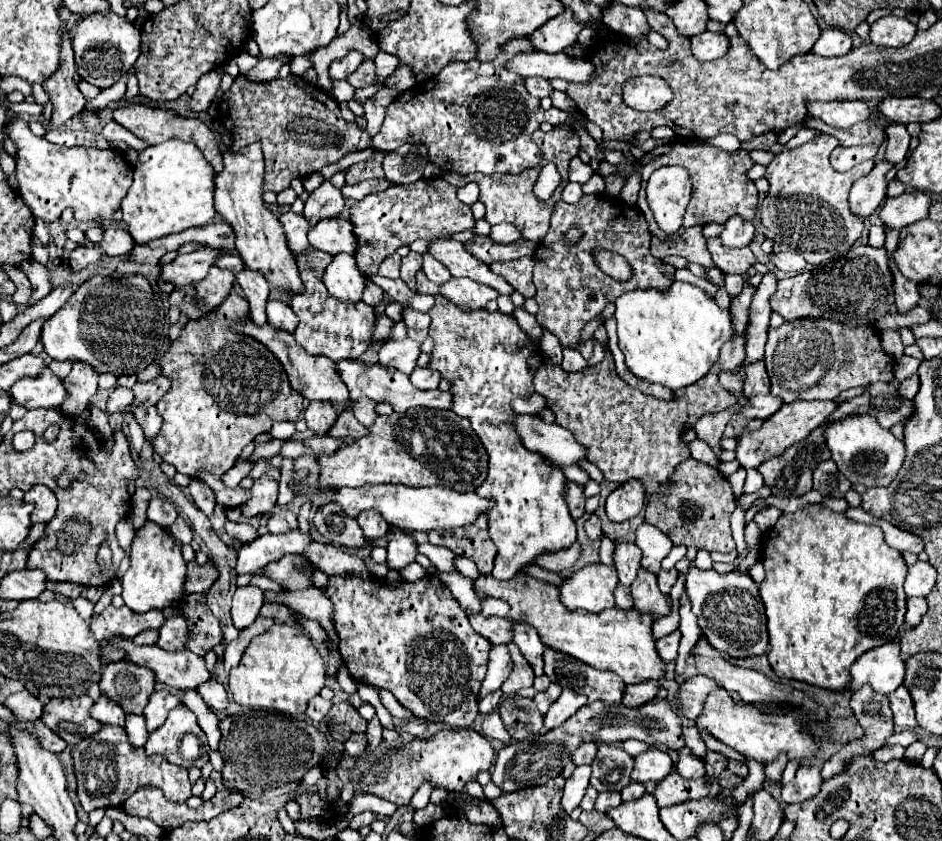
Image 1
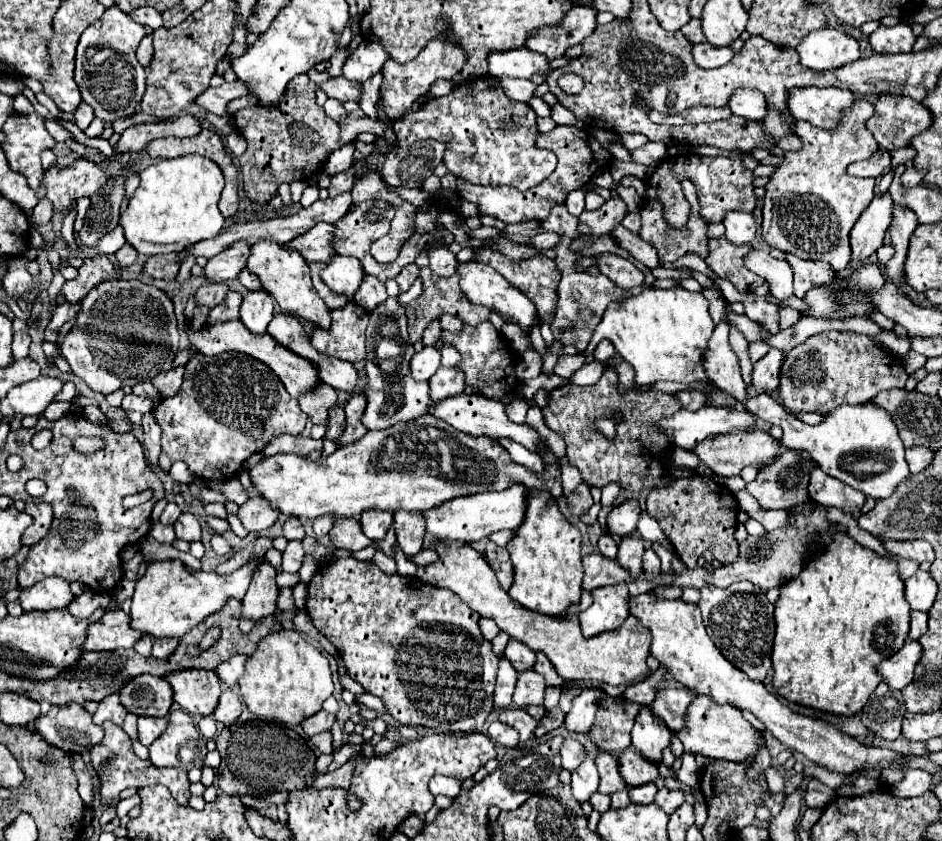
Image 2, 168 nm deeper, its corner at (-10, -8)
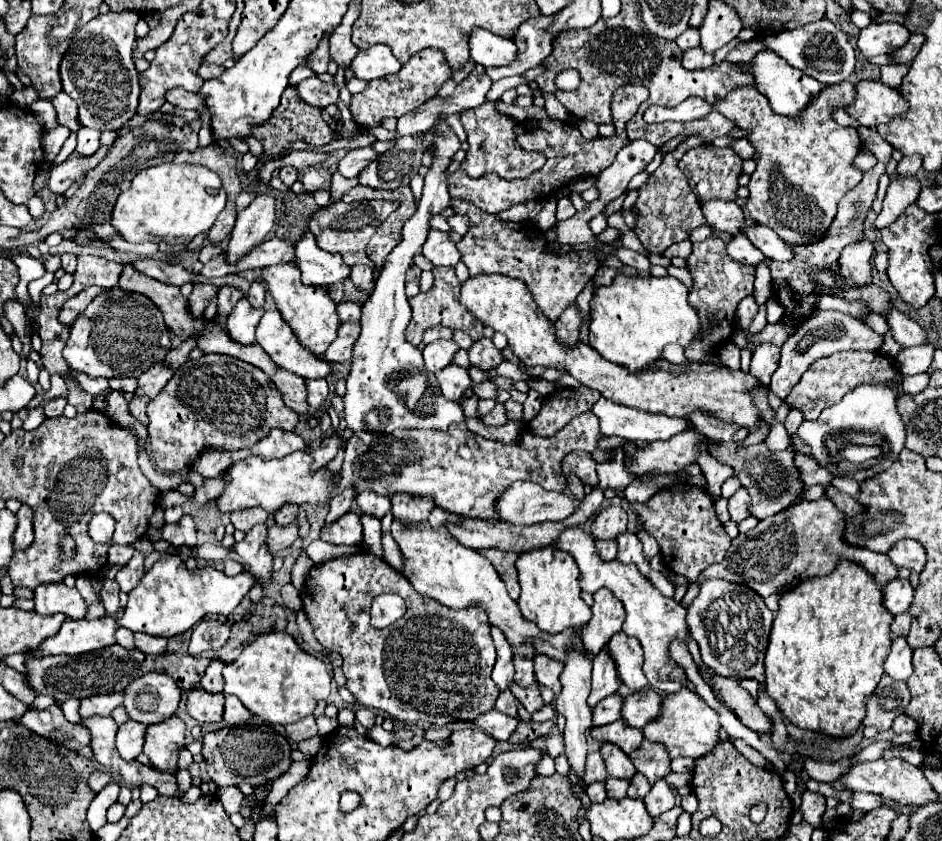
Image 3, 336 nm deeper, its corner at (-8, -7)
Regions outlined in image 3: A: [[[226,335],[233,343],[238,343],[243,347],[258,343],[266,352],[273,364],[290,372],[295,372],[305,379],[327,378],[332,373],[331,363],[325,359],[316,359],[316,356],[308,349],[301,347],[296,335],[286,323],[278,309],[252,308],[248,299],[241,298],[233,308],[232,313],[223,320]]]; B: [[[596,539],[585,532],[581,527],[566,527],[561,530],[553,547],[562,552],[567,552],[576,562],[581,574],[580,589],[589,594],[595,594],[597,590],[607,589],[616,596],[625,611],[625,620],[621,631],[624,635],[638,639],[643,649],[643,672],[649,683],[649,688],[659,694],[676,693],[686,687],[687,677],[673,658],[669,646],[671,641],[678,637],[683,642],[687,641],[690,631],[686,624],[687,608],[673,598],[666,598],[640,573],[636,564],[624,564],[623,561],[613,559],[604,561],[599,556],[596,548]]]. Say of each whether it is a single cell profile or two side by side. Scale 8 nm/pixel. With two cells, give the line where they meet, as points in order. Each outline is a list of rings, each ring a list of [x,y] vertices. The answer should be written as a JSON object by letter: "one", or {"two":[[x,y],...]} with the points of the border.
{"A":{"two":[[265,309],[254,330],[254,337],[257,342]]},"B":"one"}

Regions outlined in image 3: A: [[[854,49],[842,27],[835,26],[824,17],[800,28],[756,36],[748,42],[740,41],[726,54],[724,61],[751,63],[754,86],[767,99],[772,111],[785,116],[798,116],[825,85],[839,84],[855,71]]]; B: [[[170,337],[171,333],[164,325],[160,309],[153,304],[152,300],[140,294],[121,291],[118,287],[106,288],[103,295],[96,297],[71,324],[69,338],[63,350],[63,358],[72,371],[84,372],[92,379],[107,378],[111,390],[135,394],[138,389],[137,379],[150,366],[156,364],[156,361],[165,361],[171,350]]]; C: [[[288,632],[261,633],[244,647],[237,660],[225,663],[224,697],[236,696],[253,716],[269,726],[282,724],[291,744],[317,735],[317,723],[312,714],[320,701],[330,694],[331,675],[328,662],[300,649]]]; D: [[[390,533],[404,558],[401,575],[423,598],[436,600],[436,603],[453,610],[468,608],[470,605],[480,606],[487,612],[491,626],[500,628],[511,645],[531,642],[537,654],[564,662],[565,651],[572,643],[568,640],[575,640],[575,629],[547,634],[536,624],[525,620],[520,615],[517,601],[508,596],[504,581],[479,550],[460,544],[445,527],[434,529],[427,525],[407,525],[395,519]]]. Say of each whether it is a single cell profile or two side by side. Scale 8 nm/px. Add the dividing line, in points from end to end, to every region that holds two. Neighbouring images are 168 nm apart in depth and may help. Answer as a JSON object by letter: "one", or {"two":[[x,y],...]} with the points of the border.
{"A":{"two":[[751,62],[751,58],[758,51],[766,48],[783,57],[803,73],[825,84]]},"B":{"two":[[108,379],[113,376],[132,376],[136,379]]},"C":{"two":[[312,715],[308,714],[302,719],[294,723],[288,723],[285,726]]},"D":"one"}

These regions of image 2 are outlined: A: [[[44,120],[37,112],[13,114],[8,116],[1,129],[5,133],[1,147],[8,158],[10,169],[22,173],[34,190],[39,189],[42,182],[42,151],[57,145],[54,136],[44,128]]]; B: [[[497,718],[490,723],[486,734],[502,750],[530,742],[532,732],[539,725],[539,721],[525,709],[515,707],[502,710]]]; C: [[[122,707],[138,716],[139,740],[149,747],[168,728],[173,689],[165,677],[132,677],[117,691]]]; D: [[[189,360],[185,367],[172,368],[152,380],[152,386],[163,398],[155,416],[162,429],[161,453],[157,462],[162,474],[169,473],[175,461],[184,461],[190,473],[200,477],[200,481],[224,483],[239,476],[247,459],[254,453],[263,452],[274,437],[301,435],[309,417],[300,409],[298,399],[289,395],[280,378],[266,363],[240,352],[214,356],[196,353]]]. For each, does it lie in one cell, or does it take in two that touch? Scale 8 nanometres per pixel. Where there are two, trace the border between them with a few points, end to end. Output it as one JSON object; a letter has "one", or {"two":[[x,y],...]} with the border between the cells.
{"A":"one","B":{"two":[[498,719],[509,724],[516,731],[520,742]]},"C":{"two":[[168,714],[153,716],[138,717]]},"D":{"two":[[184,367],[181,386],[178,391],[174,396],[163,398]]}}

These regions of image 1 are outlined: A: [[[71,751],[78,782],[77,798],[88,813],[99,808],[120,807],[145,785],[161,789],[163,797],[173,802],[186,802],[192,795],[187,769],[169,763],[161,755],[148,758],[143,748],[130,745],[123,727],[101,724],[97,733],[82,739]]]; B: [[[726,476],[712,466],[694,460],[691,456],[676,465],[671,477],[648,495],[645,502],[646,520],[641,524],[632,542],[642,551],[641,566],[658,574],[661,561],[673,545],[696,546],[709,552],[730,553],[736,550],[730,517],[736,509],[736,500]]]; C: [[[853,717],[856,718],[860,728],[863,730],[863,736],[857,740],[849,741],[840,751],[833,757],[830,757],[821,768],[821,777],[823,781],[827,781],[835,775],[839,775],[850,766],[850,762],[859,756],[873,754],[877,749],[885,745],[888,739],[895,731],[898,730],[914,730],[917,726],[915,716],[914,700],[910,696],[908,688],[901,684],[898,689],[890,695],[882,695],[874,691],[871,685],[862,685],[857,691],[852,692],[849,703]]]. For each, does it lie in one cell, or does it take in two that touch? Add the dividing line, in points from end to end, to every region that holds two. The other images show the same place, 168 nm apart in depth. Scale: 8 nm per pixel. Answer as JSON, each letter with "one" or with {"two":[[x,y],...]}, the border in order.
{"A":"one","B":{"two":[[645,522],[656,525],[673,544]]},"C":{"two":[[887,695],[893,725],[896,729]]}}

